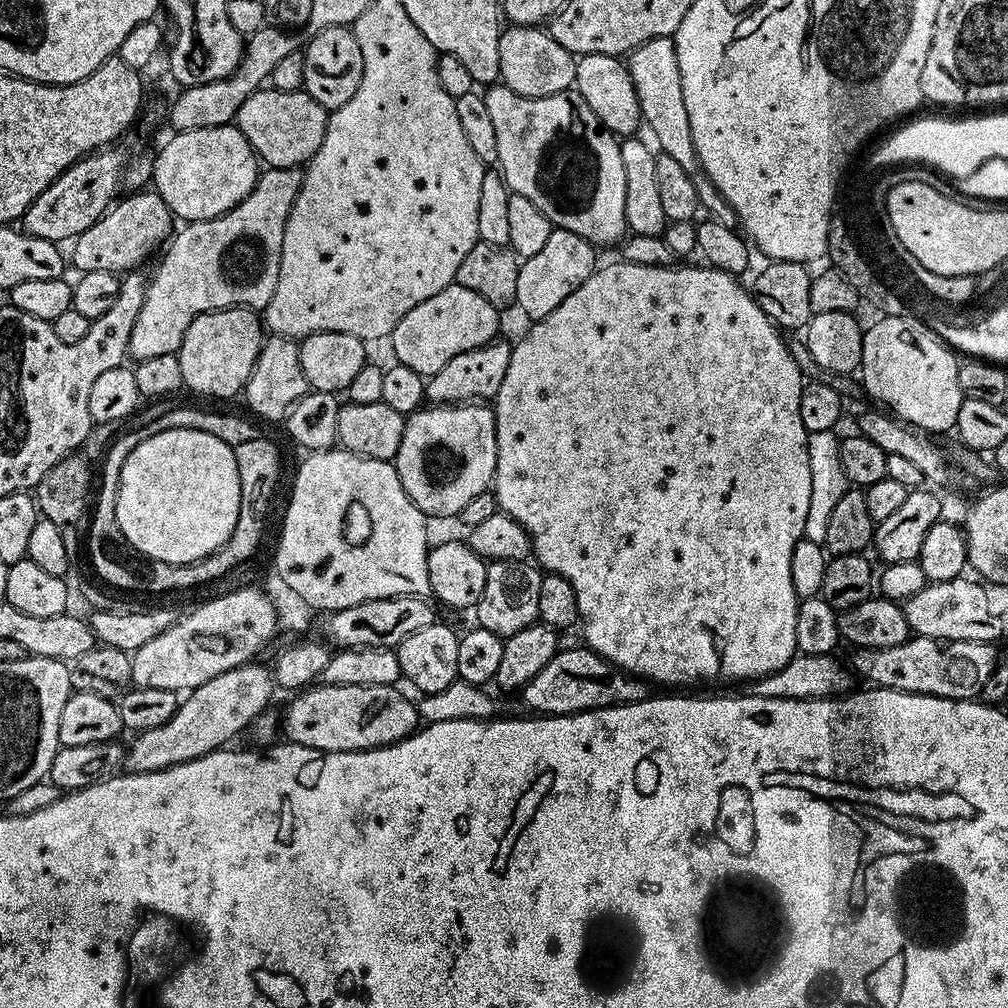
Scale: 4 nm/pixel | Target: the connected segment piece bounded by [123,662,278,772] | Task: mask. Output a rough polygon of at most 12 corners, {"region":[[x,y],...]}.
{"region":[[249,662],[202,682],[174,718],[133,735],[123,767],[153,772],[219,752],[278,692]]}

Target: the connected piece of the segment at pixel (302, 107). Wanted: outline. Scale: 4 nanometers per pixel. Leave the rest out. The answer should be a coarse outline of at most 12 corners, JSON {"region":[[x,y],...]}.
{"region":[[268,86],[235,125],[268,168],[300,168],[329,113],[313,96]]}

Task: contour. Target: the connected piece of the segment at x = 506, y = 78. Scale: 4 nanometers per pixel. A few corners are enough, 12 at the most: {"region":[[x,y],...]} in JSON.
{"region":[[508,26],[500,80],[529,100],[567,92],[577,57],[540,26]]}

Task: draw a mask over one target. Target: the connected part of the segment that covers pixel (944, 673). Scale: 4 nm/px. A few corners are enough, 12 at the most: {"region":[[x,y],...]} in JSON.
{"region":[[913,635],[858,648],[869,685],[976,700],[995,643]]}

